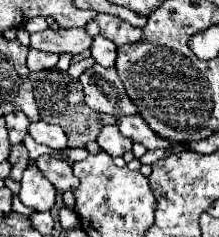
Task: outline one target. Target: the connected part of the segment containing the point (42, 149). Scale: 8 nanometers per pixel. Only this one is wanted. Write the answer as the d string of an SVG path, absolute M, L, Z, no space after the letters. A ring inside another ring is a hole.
M28 133L23 139L23 144L28 150L29 158L31 161L35 161L40 155L45 153L51 153L52 149L38 144Z

